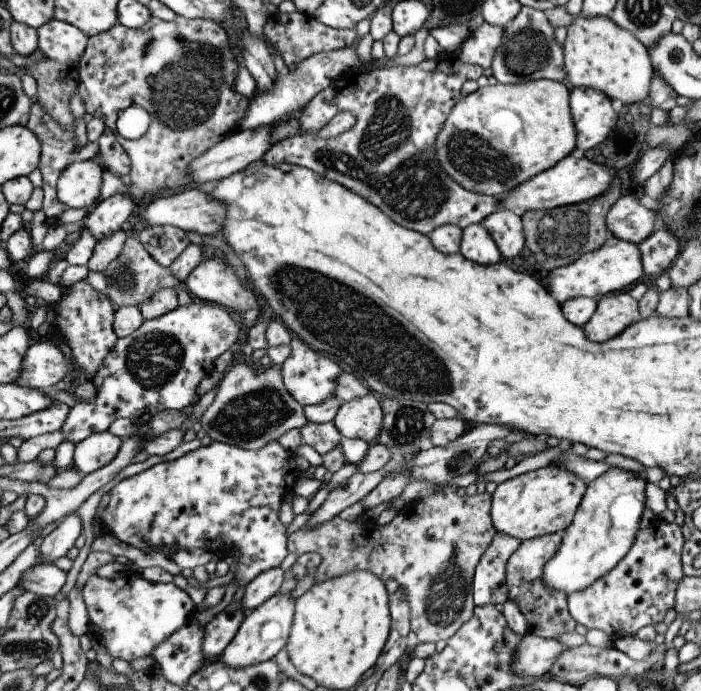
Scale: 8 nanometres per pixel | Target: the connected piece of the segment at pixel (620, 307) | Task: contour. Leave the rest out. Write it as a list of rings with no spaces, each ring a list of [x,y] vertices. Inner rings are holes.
[[[619,291],[599,298],[591,318],[582,328],[589,340],[605,342],[639,319],[638,301],[628,292]]]

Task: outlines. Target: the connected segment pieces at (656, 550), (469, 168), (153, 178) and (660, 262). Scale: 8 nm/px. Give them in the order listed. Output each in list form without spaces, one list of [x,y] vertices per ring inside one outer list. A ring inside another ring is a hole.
[[[657,519],[644,529],[638,529],[625,556],[610,571],[595,579],[583,590],[573,591],[566,596],[566,605],[571,618],[587,629],[602,630],[611,640],[625,635],[635,635],[640,628],[661,622],[665,612],[673,606],[675,589],[683,577],[680,563],[682,544],[680,526],[675,523]]]
[[[535,79],[534,81],[523,81],[515,84],[497,83],[495,85],[486,85],[476,89],[465,97],[460,96],[451,107],[450,113],[447,115],[446,121],[443,123],[435,139],[435,156],[439,161],[440,167],[465,190],[472,193],[479,193],[480,195],[491,195],[498,198],[505,197],[510,190],[518,187],[521,183],[529,180],[529,178],[555,166],[562,158],[569,156],[575,148],[576,132],[568,103],[569,89],[570,87],[565,82]]]
[[[176,15],[174,19],[169,22],[163,22],[157,17],[149,17],[147,22],[143,26],[128,29],[119,23],[115,23],[110,29],[107,29],[103,33],[99,33],[90,36],[87,39],[86,47],[84,48],[83,54],[80,56],[78,61],[78,79],[77,79],[77,90],[78,95],[81,98],[81,102],[84,106],[84,112],[91,114],[93,117],[97,117],[104,122],[105,127],[114,130],[116,118],[118,114],[125,110],[129,105],[137,105],[143,108],[145,112],[150,116],[150,123],[145,131],[138,139],[134,140],[119,140],[119,144],[123,147],[123,150],[127,153],[130,160],[130,169],[127,174],[127,180],[130,182],[130,197],[135,200],[136,203],[141,204],[168,192],[176,192],[182,188],[190,185],[192,178],[188,175],[190,170],[190,162],[197,158],[200,154],[203,154],[210,146],[221,142],[224,138],[237,132],[239,121],[244,117],[245,111],[249,106],[248,98],[241,96],[234,89],[234,80],[238,73],[238,64],[235,60],[235,55],[232,52],[230,42],[226,30],[221,24],[212,21],[211,19],[186,19],[181,15]]]
[[[662,227],[636,244],[644,274],[655,277],[669,268],[679,250],[677,240],[678,238],[669,229]]]

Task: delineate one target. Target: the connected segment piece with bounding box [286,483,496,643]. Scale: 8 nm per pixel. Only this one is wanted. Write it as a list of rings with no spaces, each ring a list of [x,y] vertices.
[[[443,483],[437,487],[437,490],[433,492],[432,495],[425,497],[424,499],[417,499],[416,501],[411,501],[403,506],[403,510],[397,513],[391,522],[386,525],[378,525],[375,520],[362,520],[363,523],[356,524],[354,521],[346,521],[339,519],[339,517],[334,516],[329,520],[322,523],[317,523],[316,525],[303,525],[294,532],[291,532],[286,536],[286,550],[287,552],[294,552],[296,555],[303,553],[309,553],[315,551],[320,554],[320,563],[315,570],[315,581],[321,582],[325,579],[330,579],[334,576],[339,576],[340,574],[346,573],[352,570],[364,570],[370,572],[380,578],[382,582],[385,582],[388,578],[393,578],[398,583],[398,586],[404,590],[406,594],[406,599],[408,600],[408,605],[410,608],[410,631],[416,636],[418,643],[424,642],[437,642],[437,640],[447,640],[455,631],[472,615],[472,610],[474,609],[474,604],[472,602],[472,590],[471,590],[471,577],[474,573],[475,565],[477,561],[481,558],[483,551],[489,546],[491,539],[495,536],[496,530],[492,525],[490,519],[490,500],[491,495],[489,493],[474,494],[472,496],[464,495],[459,496],[456,492],[456,487],[453,484]]]

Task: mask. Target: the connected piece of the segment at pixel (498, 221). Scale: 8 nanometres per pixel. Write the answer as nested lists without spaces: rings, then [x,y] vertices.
[[[499,209],[488,214],[480,223],[490,234],[503,260],[523,255],[525,241],[519,214]]]

